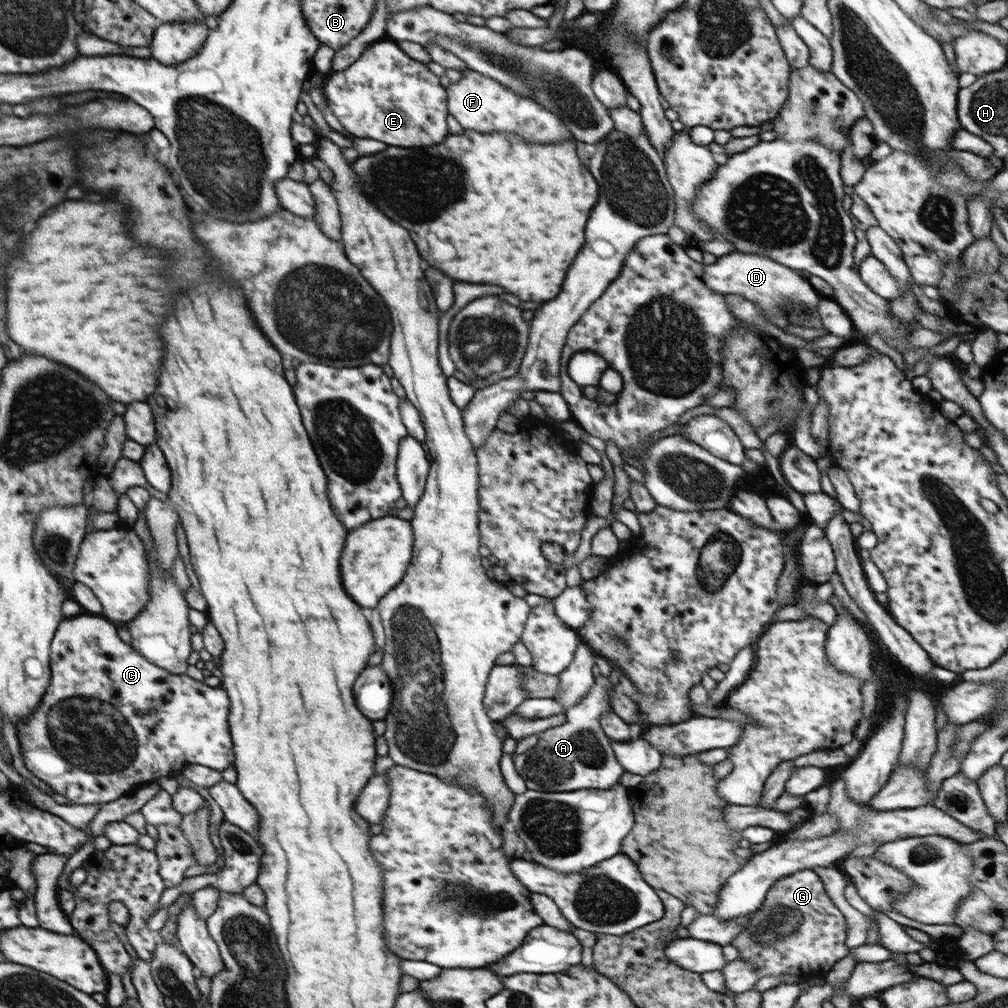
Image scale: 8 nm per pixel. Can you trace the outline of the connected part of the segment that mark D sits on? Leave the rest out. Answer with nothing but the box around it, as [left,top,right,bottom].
[702,252,820,324]

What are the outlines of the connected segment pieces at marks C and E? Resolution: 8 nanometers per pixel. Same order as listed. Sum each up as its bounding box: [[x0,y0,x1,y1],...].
[[16,612,234,804],[323,41,449,146]]

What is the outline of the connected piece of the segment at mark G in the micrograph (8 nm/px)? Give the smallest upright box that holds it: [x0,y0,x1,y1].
[730,869,850,984]

